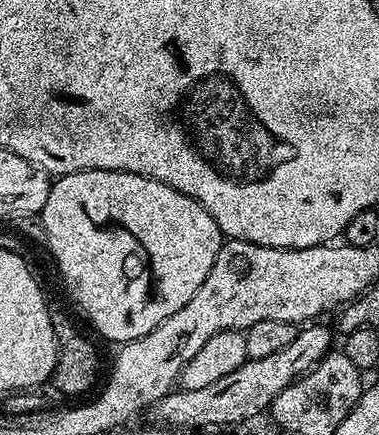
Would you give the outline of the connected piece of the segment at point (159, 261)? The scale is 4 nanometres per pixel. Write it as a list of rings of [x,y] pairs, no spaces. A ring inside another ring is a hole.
[[[93,168],[57,177],[51,183],[48,202],[42,207],[41,220],[46,244],[58,263],[59,274],[70,283],[91,326],[104,339],[115,340],[118,346],[144,338],[144,334],[156,330],[164,318],[176,314],[176,310],[200,290],[224,243],[212,214],[208,214],[200,202],[172,190],[172,186],[164,182],[131,172]]]

